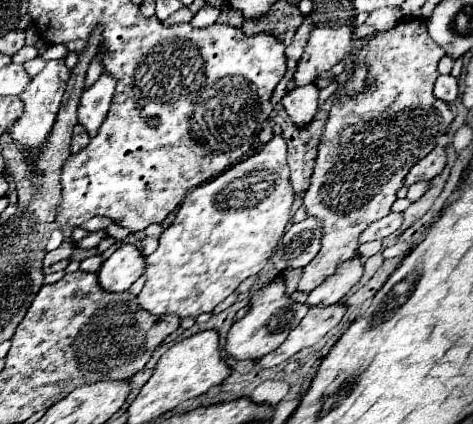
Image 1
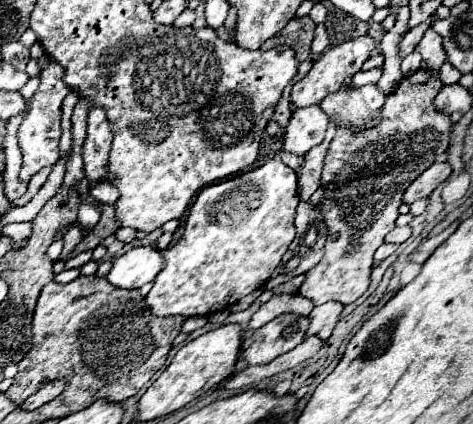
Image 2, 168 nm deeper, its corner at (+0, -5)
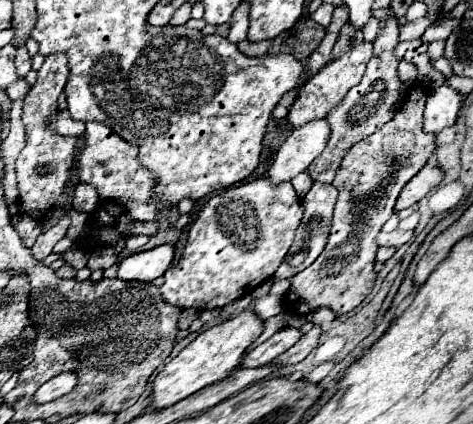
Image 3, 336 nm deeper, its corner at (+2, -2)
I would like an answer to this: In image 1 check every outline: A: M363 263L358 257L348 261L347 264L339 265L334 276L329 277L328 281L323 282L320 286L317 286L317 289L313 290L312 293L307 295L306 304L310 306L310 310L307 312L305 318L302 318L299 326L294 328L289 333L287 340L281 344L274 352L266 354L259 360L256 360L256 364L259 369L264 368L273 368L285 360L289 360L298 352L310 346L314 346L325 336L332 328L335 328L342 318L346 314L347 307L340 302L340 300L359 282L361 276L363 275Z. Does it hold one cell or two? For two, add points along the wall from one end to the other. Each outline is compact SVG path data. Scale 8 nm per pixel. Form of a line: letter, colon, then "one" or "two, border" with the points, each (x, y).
A: two, border (339, 302), (328, 306), (313, 306), (310, 308)

